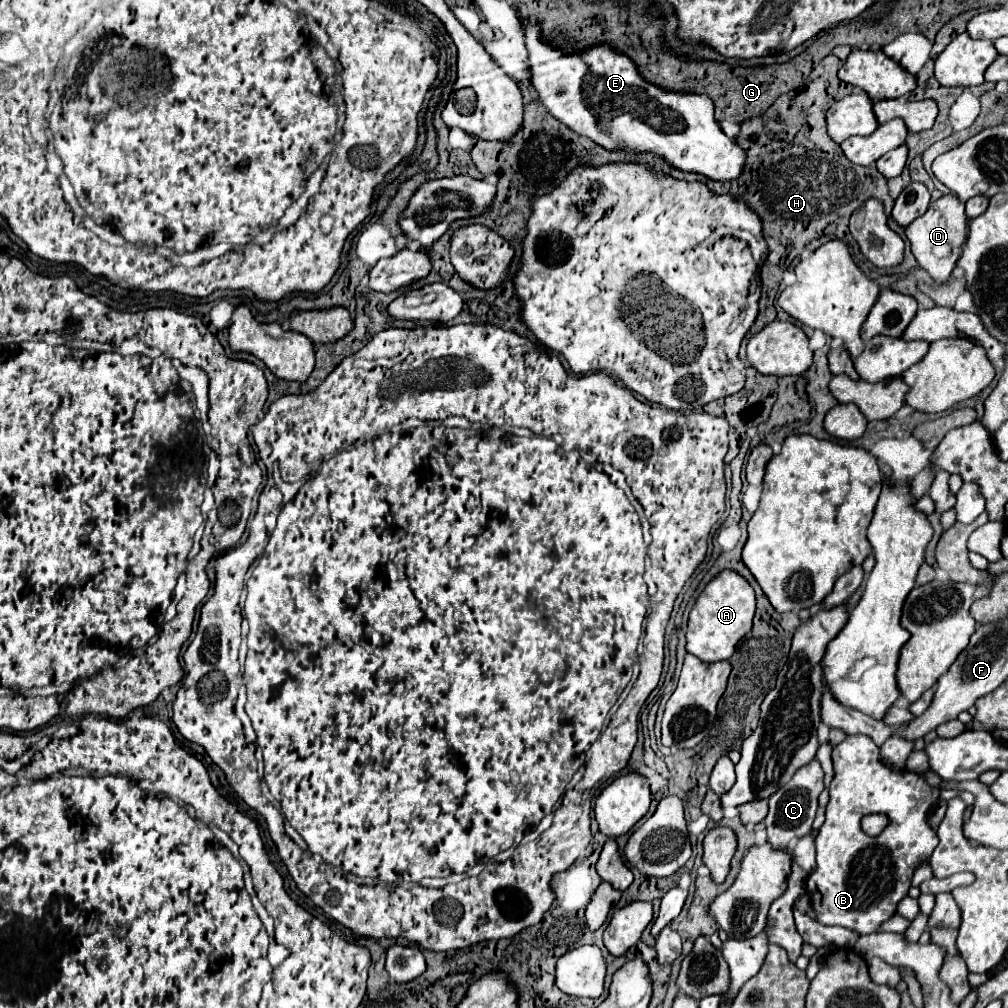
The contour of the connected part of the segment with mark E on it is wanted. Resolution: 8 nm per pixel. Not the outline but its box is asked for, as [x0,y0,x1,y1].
[524,24,746,182]

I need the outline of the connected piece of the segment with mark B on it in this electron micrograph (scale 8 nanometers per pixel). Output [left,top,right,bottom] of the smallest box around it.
[806,736,940,934]

